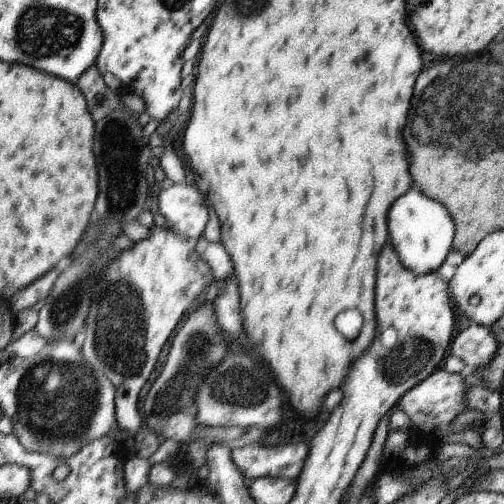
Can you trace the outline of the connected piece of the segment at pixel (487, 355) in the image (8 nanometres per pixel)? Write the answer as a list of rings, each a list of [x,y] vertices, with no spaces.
[[[471,324],[451,340],[449,355],[464,360],[467,370],[485,369],[498,350],[498,342],[490,327]]]

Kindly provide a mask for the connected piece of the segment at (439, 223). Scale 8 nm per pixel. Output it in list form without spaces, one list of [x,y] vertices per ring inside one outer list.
[[[413,184],[412,188],[390,208],[388,232],[390,242],[394,244],[402,264],[411,270],[412,274],[422,276],[440,271],[441,266],[445,264],[453,245],[455,222],[442,203],[428,198]]]

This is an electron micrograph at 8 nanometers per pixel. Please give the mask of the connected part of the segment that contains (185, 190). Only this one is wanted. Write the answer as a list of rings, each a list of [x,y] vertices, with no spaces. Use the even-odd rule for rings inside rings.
[[[173,184],[159,192],[156,205],[171,230],[192,241],[202,236],[208,224],[208,210],[204,196],[194,185]]]

